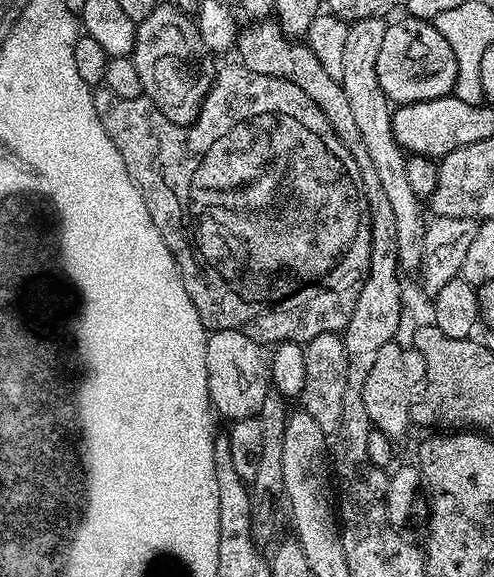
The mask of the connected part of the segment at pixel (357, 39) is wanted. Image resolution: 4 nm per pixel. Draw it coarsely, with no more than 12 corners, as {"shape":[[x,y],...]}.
{"shape":[[385,17],[347,25],[341,83],[396,216],[398,264],[417,271],[427,219],[390,128],[376,56]]}

